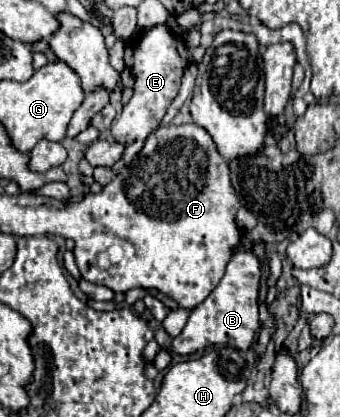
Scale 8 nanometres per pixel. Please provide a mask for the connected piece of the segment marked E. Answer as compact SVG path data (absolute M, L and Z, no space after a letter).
M165 24L153 26L141 34L141 40L137 42L133 52L133 60L135 60L133 62L133 74L135 74L133 96L129 104L123 106L121 116L111 124L113 138L123 144L129 144L133 140L145 140L161 124L163 116L167 114L167 108L171 106L173 98L179 92L181 76L189 66L185 42L173 36Z

